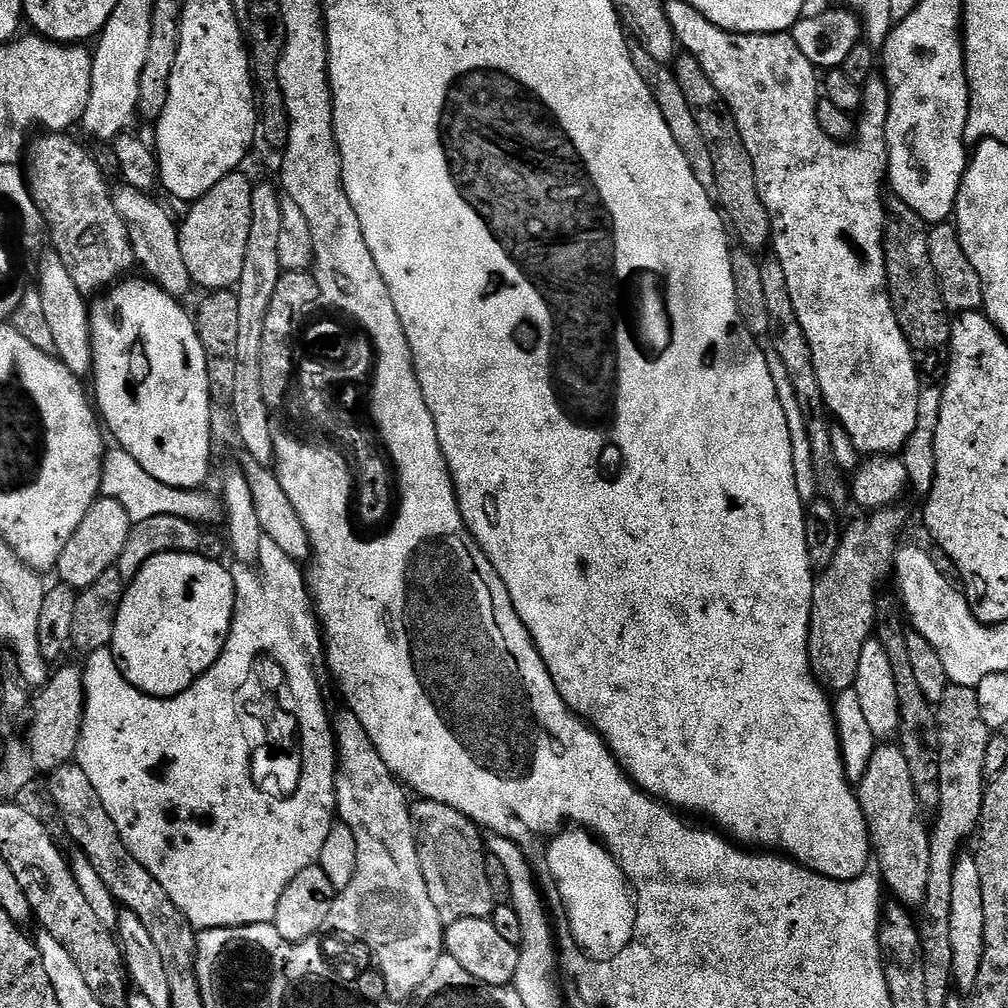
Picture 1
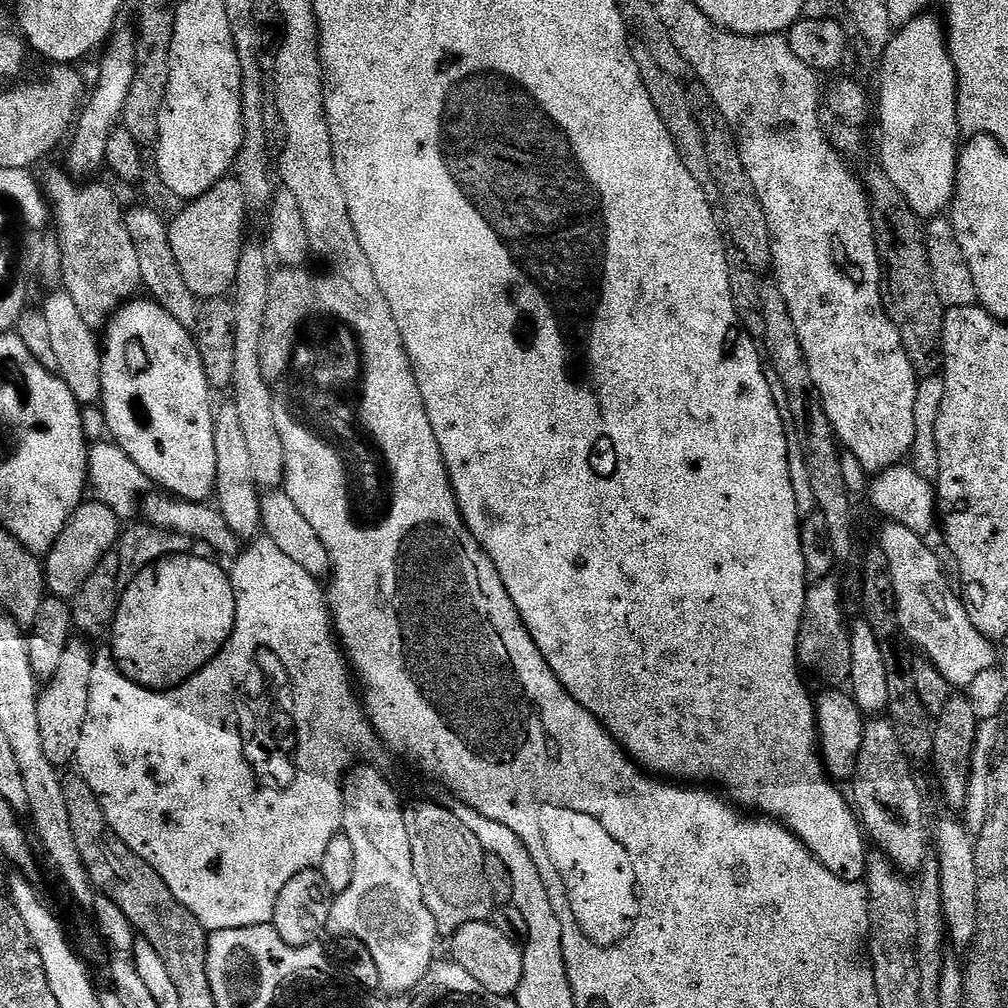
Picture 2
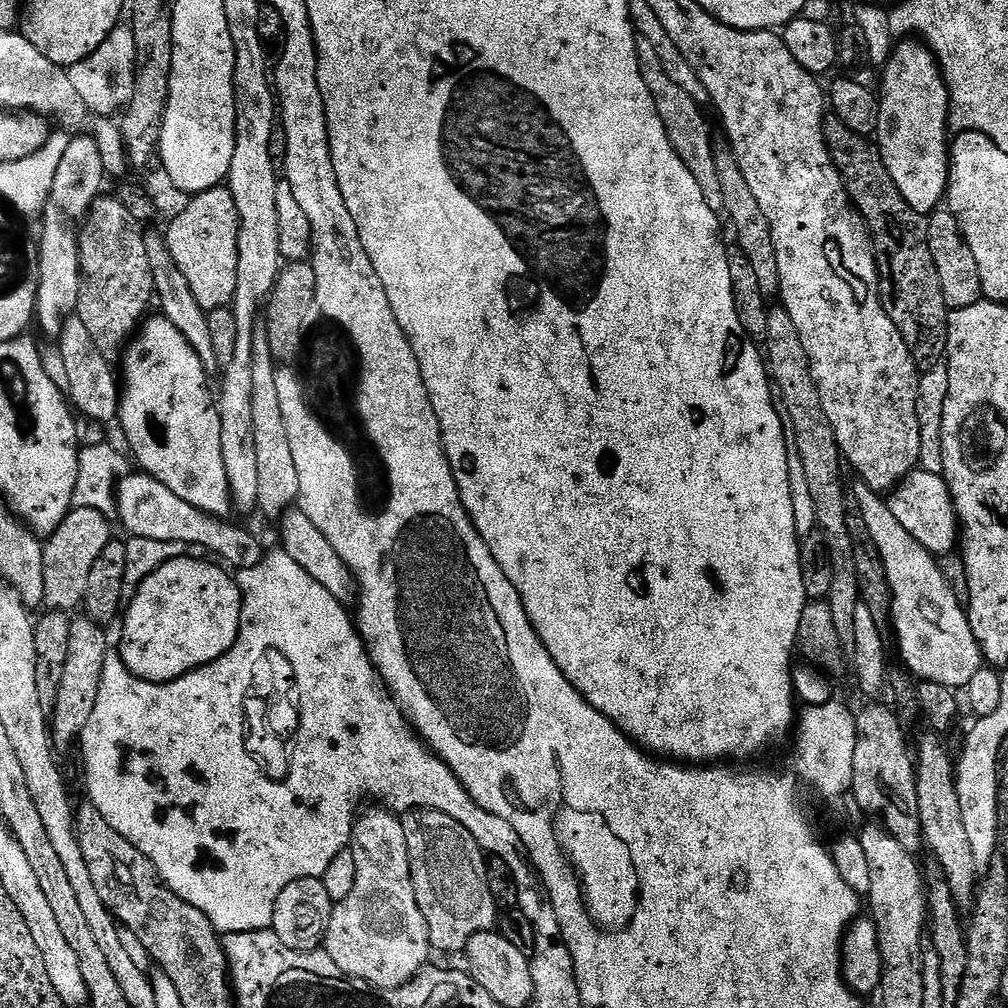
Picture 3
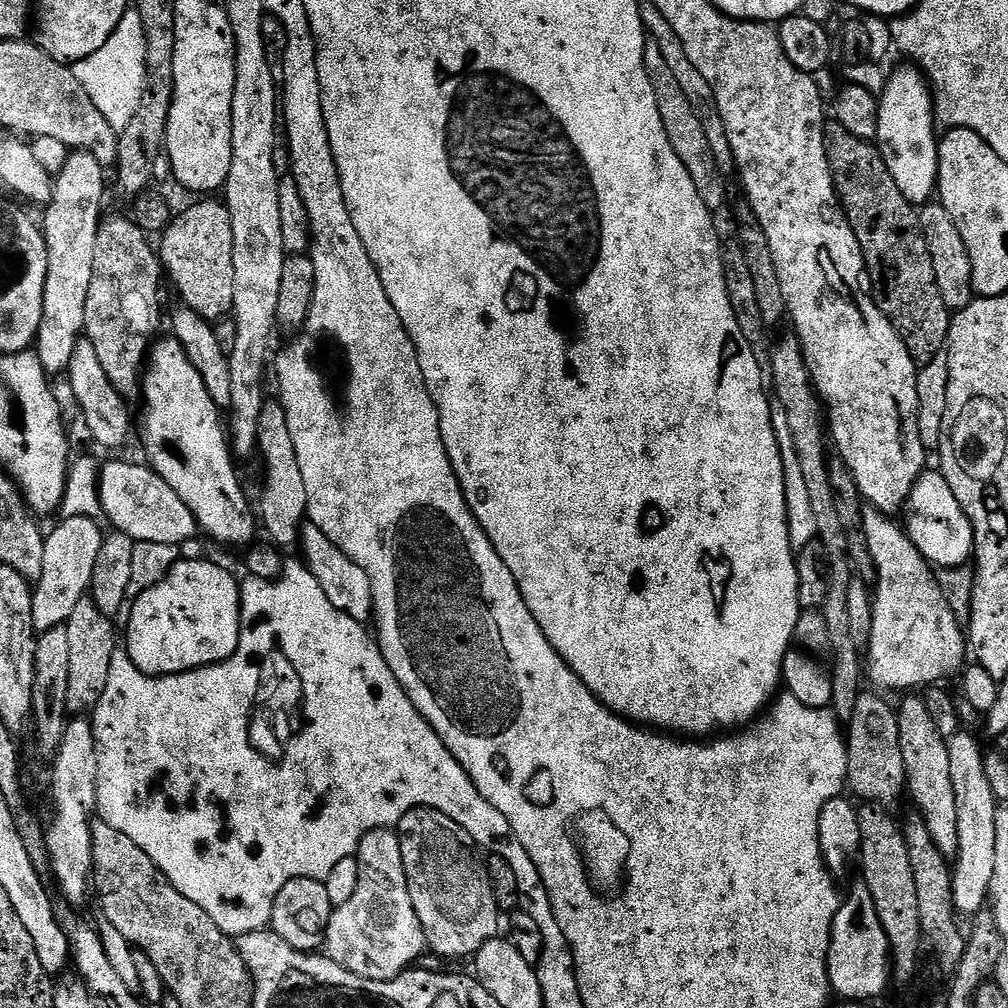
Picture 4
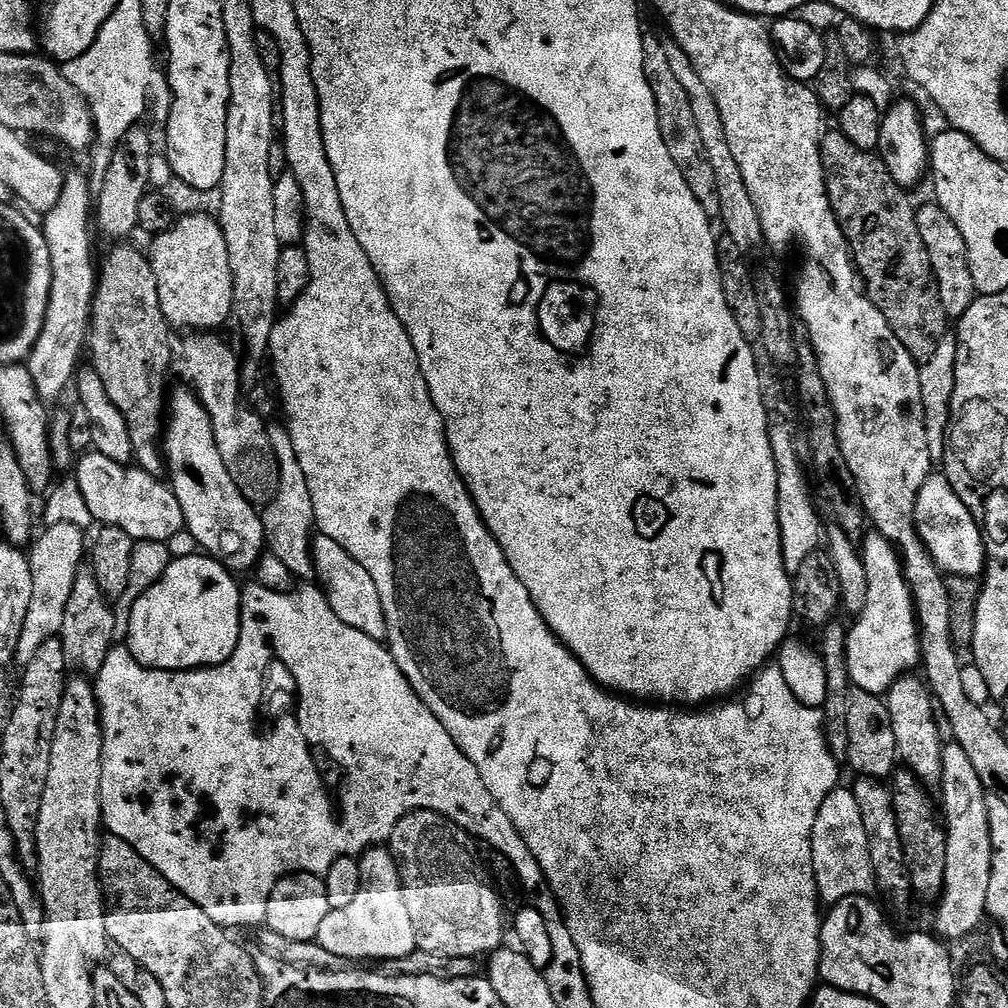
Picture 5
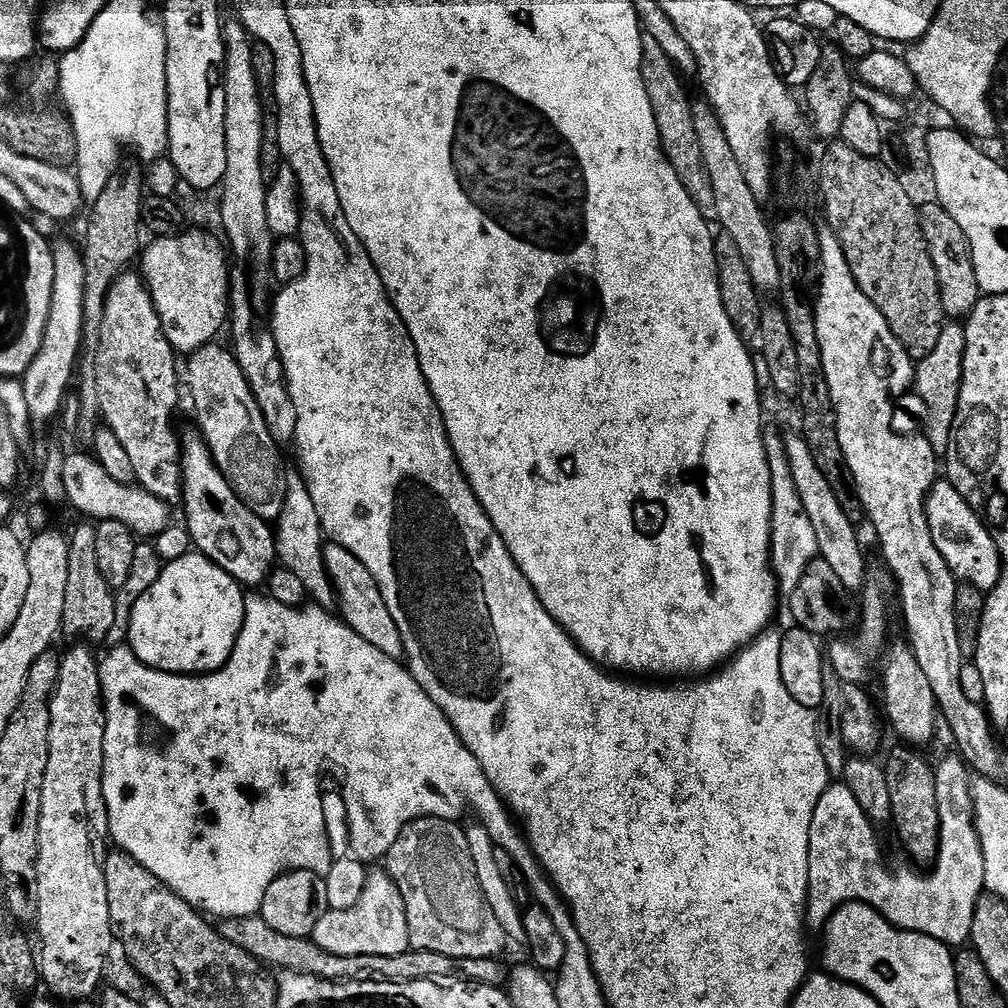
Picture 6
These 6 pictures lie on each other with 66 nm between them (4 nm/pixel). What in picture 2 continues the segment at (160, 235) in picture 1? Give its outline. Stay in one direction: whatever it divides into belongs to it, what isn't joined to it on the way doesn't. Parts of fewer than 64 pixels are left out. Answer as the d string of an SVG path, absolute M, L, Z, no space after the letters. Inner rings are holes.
M129 207L124 221L130 230L134 250L138 250L138 266L142 266L143 287L146 292L148 288L147 295L157 304L161 304L174 318L178 318L178 322L182 322L184 328L195 329L198 298L192 293L190 286L186 286L186 282L182 278L182 270L178 270L174 250L170 250L168 224L154 209L140 207Z

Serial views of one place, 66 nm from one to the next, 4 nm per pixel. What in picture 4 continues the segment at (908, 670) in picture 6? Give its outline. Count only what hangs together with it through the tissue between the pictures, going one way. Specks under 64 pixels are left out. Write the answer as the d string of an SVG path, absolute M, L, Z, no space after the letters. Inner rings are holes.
M908 694L896 708L898 730L900 731L900 745L902 746L902 762L906 766L907 795L912 795L916 803L915 811L926 822L926 830L930 830L930 838L938 845L938 850L949 858L955 857L958 850L958 802L954 799L954 782L950 779L950 744L944 741L936 720L932 717L933 709L925 702L923 695Z

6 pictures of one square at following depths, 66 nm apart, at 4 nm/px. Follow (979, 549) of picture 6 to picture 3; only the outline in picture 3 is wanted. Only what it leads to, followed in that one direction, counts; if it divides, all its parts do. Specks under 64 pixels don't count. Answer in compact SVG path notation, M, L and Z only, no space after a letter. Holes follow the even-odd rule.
M917 470L911 476L905 476L887 497L890 514L898 518L898 523L915 538L927 552L937 558L943 558L957 547L962 533L956 519L956 507L948 489L948 483L938 472Z

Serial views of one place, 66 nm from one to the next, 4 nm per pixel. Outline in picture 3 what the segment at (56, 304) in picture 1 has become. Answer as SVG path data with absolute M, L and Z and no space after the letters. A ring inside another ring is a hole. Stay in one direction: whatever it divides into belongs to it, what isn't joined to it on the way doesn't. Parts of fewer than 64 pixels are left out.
M77 316L67 317L61 325L58 337L58 355L65 365L65 373L69 378L67 399L71 407L96 422L106 424L112 423L119 417L121 391L116 379L110 370L109 359L94 346L89 331L83 325L82 320Z

